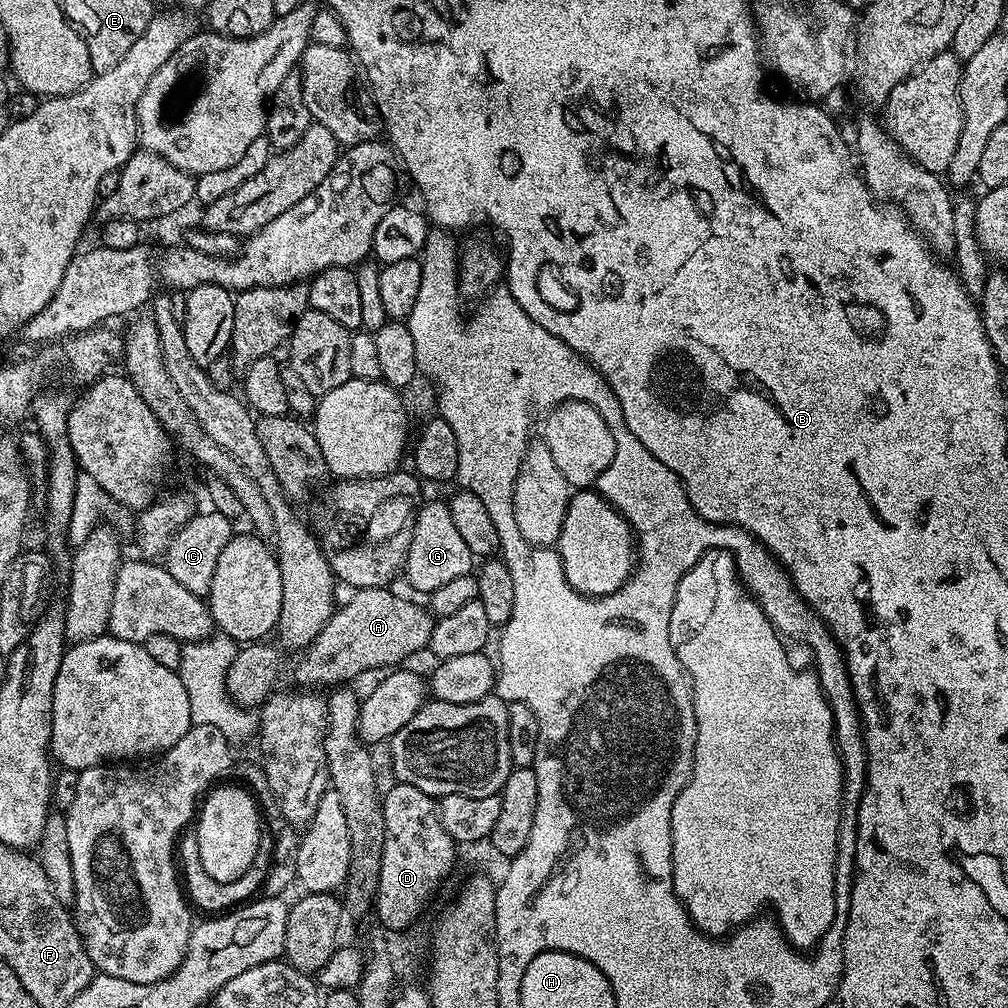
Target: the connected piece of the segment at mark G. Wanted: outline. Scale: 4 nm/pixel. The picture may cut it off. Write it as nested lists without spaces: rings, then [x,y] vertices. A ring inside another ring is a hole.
[[[425,503],[416,513],[416,533],[412,536],[412,544],[408,548],[406,576],[408,584],[423,594],[431,594],[438,586],[446,586],[453,578],[469,575],[474,568],[474,557],[470,546],[458,535],[454,521],[450,518],[447,503]]]

